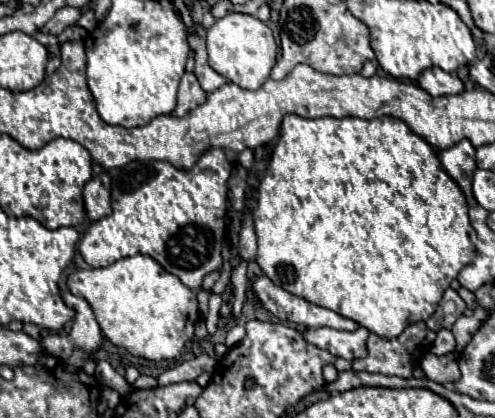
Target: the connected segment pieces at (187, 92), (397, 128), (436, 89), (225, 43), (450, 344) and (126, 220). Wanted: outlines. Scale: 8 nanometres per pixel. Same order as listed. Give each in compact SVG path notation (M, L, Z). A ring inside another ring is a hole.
M186 72L180 80L180 90L178 90L178 104L174 108L174 116L182 118L184 114L188 114L190 110L194 110L196 106L206 102L206 92L200 88L198 80L194 74Z
M288 114L282 120L280 140L274 146L268 170L258 186L258 208L254 210L254 228L258 236L256 262L276 286L282 286L290 294L300 296L316 306L338 312L340 316L350 318L362 328L388 340L402 334L408 328L408 324L418 320L428 320L434 314L434 308L438 306L438 300L442 298L444 290L458 276L462 266L468 266L478 258L476 246L468 232L470 230L468 204L466 198L462 196L462 190L442 168L436 150L422 136L414 134L406 122L392 116L382 116L374 120L324 116L310 120L310 118L300 118L296 114Z
M440 68L424 70L420 74L420 78L416 80L416 84L418 84L418 88L422 88L424 92L428 92L434 98L436 96L444 96L444 94L462 92L462 82L456 76L452 76L448 72L442 72Z
M230 14L216 20L216 24L206 32L206 46L210 66L228 82L244 90L258 90L268 80L270 70L276 64L278 46L274 42L272 30L248 14Z
M442 328L442 330L438 332L434 344L432 344L432 352L438 354L438 356L442 356L442 354L450 354L450 352L454 352L454 348L456 348L454 334L452 334L450 330Z
M210 148L190 170L180 170L164 160L130 162L122 168L110 170L112 176L112 214L94 222L80 242L80 252L92 268L110 266L120 258L146 254L152 256L166 272L178 276L190 290L202 286L202 278L222 268L222 242L226 234L226 194L232 166L222 148Z

